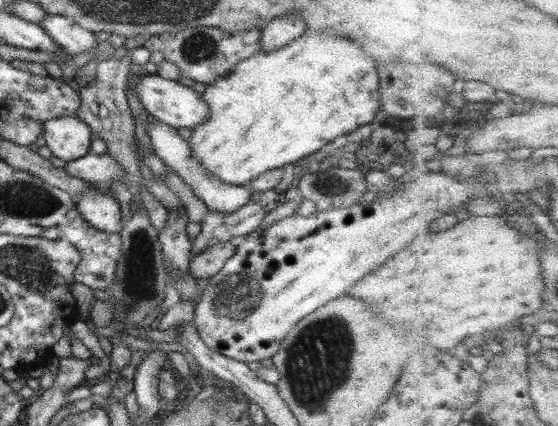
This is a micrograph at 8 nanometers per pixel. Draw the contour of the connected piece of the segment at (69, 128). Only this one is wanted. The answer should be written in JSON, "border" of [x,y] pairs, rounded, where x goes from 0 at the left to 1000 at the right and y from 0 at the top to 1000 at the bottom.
{"border":[[[104,272],[75,289],[72,336],[82,340],[97,369],[125,380],[159,354],[163,305],[136,272]]]}

